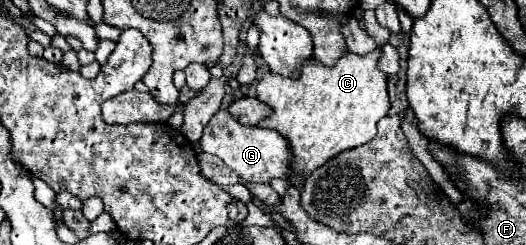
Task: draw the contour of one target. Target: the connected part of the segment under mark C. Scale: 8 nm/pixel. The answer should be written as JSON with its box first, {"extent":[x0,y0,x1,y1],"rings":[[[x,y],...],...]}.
{"extent":[258,49,390,175],"rings":[[[380,49],[366,55],[344,51],[334,67],[324,67],[316,57],[310,57],[298,77],[268,71],[258,81],[258,99],[272,107],[272,115],[260,127],[274,129],[290,141],[294,155],[292,175],[310,175],[340,151],[364,145],[376,135],[376,123],[390,111],[388,75],[378,69],[380,57]]]}

